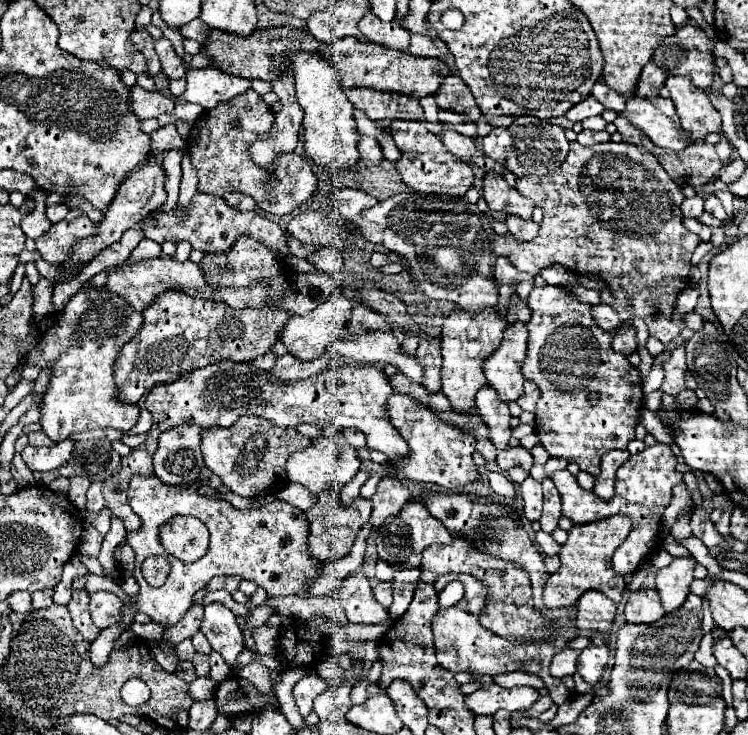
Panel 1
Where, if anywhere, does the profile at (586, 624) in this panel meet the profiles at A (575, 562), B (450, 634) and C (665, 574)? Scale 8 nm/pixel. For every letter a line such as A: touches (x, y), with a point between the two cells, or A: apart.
A: touches (601, 593)
B: touches (577, 627)
C: apart

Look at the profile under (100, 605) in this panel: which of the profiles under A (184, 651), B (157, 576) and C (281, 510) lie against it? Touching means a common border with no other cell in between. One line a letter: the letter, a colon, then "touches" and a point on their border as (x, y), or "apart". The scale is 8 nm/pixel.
A: apart
B: apart
C: touches (124, 614)

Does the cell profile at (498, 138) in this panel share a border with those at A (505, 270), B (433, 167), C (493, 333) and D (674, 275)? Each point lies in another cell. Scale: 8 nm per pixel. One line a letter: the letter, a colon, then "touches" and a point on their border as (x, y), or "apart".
A: apart
B: apart
C: apart
D: touches (550, 171)

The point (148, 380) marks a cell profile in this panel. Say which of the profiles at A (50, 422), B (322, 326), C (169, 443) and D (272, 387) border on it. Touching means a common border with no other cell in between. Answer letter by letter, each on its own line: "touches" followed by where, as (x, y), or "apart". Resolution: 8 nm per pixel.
A: touches (117, 358)
B: touches (284, 325)
C: apart
D: touches (198, 369)

